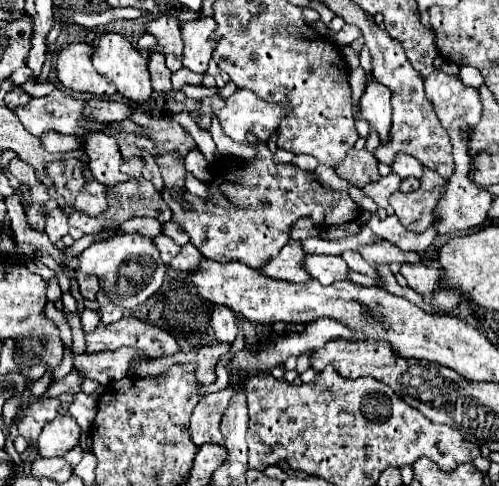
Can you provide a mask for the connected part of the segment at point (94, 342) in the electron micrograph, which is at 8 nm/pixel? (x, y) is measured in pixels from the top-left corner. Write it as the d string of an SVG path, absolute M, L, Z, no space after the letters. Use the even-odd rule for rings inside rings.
M122 317L120 321L106 325L100 323L94 331L86 333L86 353L100 353L100 351L116 351L120 347L138 347L146 351L146 357L166 357L180 351L176 337L144 323L134 317Z

